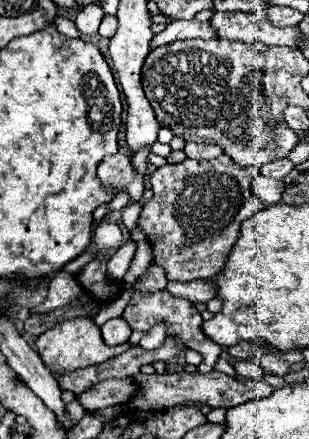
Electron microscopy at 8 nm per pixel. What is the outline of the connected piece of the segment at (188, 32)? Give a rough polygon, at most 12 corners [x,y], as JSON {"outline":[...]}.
{"outline":[[180,19],[154,35],[150,47],[178,39],[216,39],[210,21]]}

